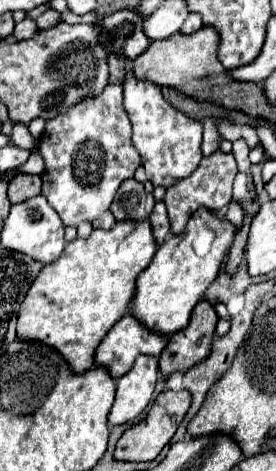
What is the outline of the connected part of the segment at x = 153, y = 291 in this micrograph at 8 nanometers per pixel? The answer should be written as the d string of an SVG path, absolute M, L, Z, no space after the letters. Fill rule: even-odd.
M202 209L198 213L208 221L208 227L212 227L216 231L216 241L214 241L214 247L212 247L208 259L198 257L192 249L192 243L194 243L198 231L186 229L180 235L170 235L170 239L166 239L158 247L152 263L136 279L136 295L132 299L130 313L136 319L140 319L148 329L158 331L162 335L172 335L188 325L192 309L202 301L204 291L218 277L222 261L224 261L228 249L232 247L232 241L236 235L236 227L228 219L222 219L208 209Z

